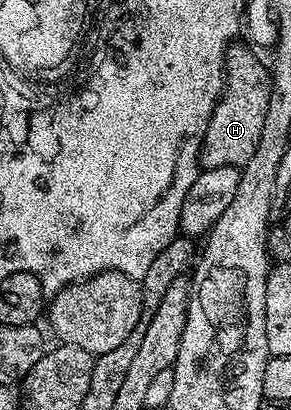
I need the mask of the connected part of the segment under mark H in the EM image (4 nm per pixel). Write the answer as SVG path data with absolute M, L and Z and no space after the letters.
M234 42L225 54L225 89L211 113L211 121L201 143L202 168L244 167L247 161L251 161L259 145L259 137L263 137L263 121L267 118L267 105L271 105L273 77L267 63L265 67L264 61L256 55L258 52L242 43Z

